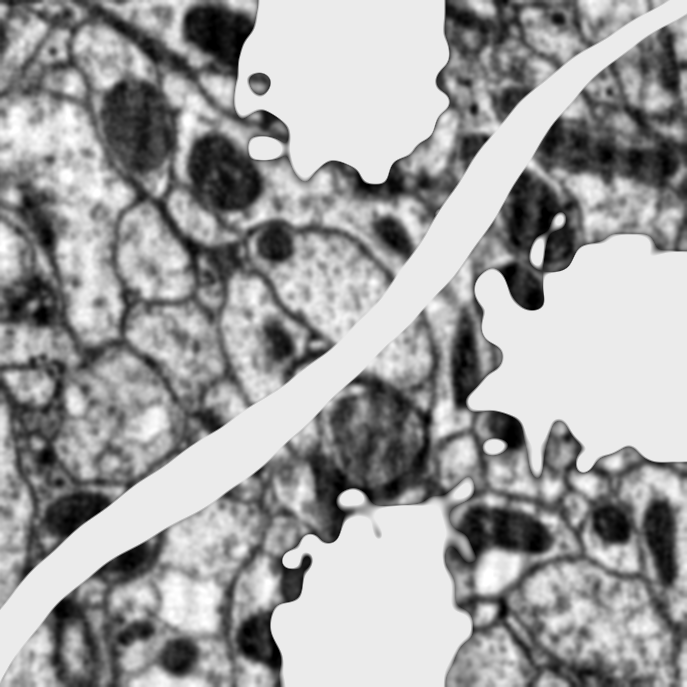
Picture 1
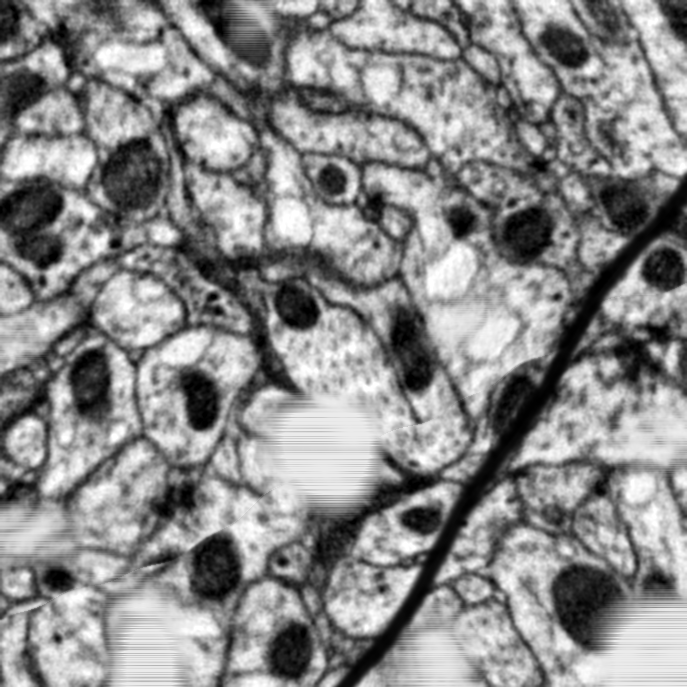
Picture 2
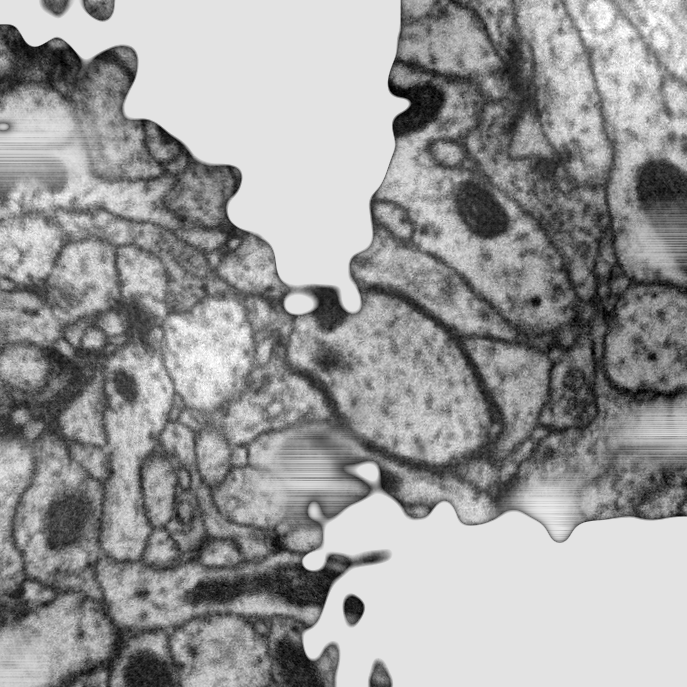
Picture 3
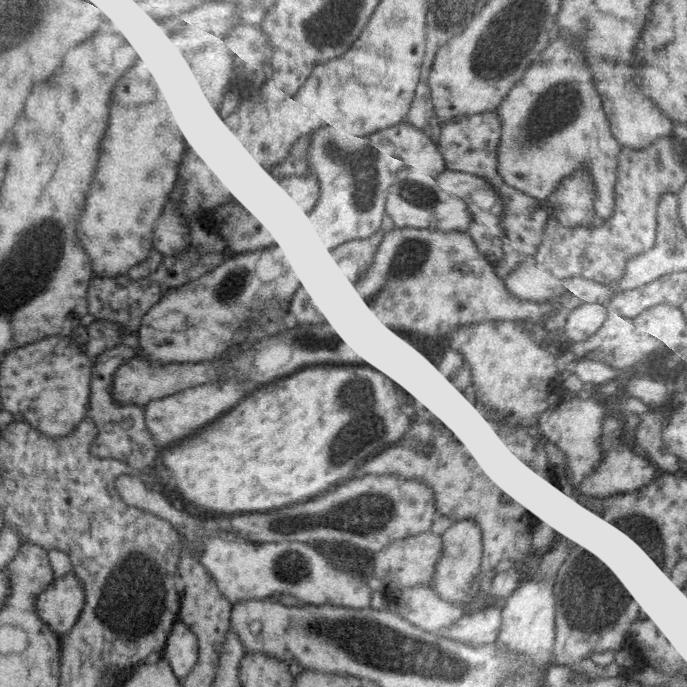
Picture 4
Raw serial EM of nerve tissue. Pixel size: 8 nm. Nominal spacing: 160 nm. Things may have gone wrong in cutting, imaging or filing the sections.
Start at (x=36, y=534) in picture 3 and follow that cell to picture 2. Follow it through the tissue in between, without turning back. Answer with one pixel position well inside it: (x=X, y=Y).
(x=13, y=510)

